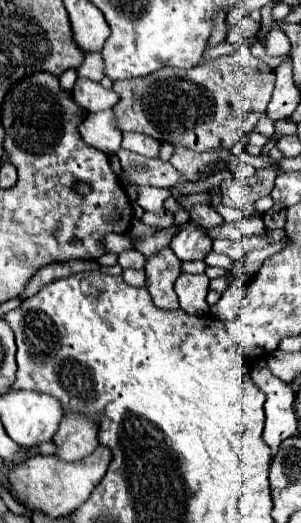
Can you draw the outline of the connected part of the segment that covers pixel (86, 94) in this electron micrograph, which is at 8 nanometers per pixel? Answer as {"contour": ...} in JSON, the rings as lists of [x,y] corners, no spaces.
{"contour":[[[78,79],[74,87],[74,101],[86,113],[98,113],[98,111],[114,107],[118,103],[118,95],[112,89],[104,89],[100,83]]]}

